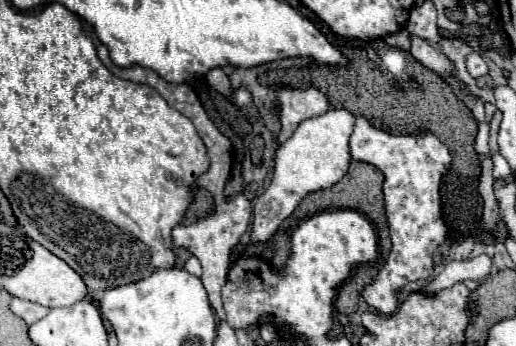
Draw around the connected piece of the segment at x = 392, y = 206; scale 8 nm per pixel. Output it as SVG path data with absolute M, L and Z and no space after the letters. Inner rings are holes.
M356 118L354 132L350 136L350 154L352 160L368 162L384 174L384 212L392 248L382 270L368 286L364 286L362 298L370 308L388 316L398 306L398 290L402 286L430 278L434 252L448 238L448 226L442 218L440 204L440 180L448 170L450 152L432 132L390 134L376 128L366 118Z

